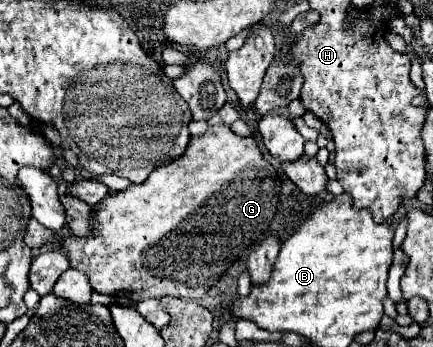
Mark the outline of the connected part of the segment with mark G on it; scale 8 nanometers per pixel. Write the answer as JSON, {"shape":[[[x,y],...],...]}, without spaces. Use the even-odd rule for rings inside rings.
{"shape":[[[212,125],[208,127],[208,131],[200,137],[192,137],[184,155],[180,155],[178,159],[156,167],[148,179],[140,185],[130,185],[126,191],[118,191],[116,195],[108,195],[104,197],[104,201],[100,201],[98,205],[92,207],[92,235],[90,237],[62,237],[54,241],[54,247],[64,247],[68,253],[68,263],[72,269],[84,271],[90,281],[92,281],[92,289],[104,295],[112,295],[112,297],[128,297],[132,301],[144,301],[150,297],[164,297],[164,295],[172,295],[172,297],[180,297],[180,299],[194,299],[194,301],[202,301],[208,291],[218,283],[218,299],[232,299],[232,295],[236,293],[236,281],[238,281],[238,273],[242,263],[248,259],[248,253],[252,253],[252,249],[266,237],[270,221],[276,213],[280,201],[280,179],[276,175],[276,171],[266,163],[266,159],[262,157],[258,145],[254,143],[252,137],[238,137],[236,133],[230,131],[228,125]]]}

